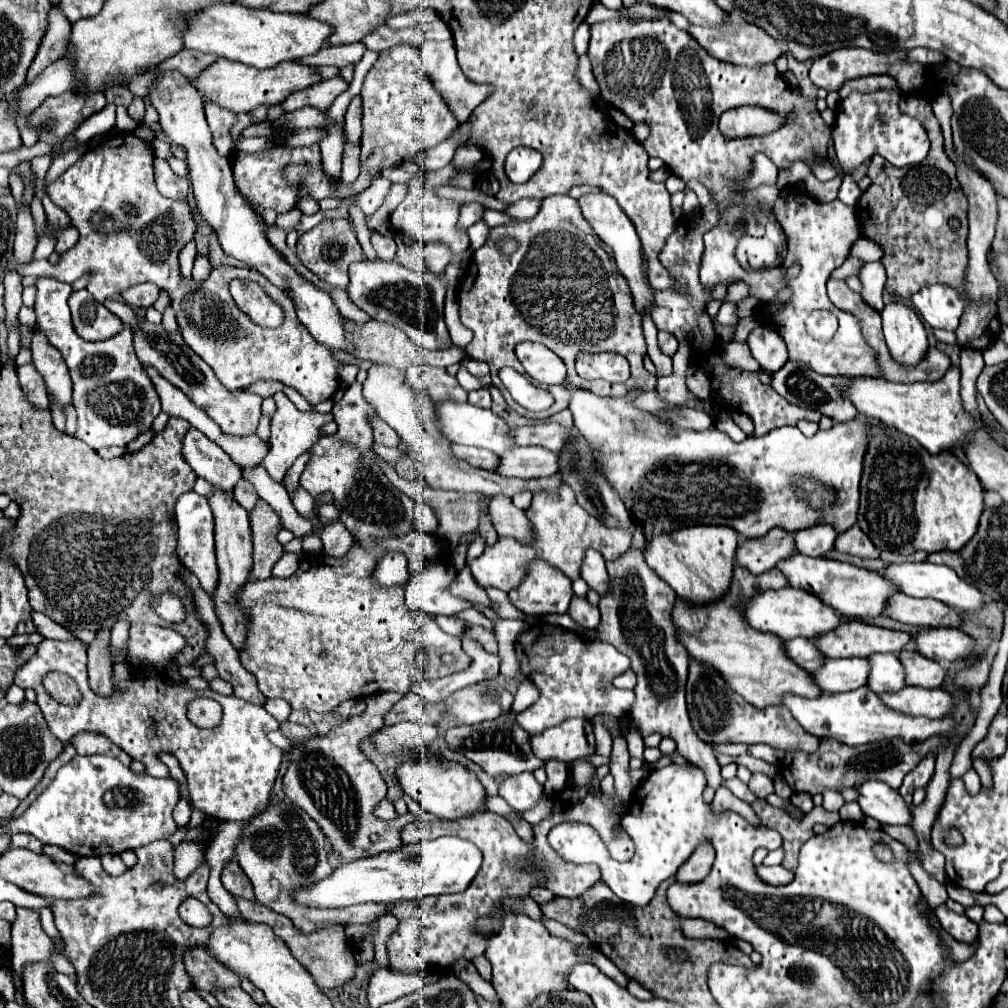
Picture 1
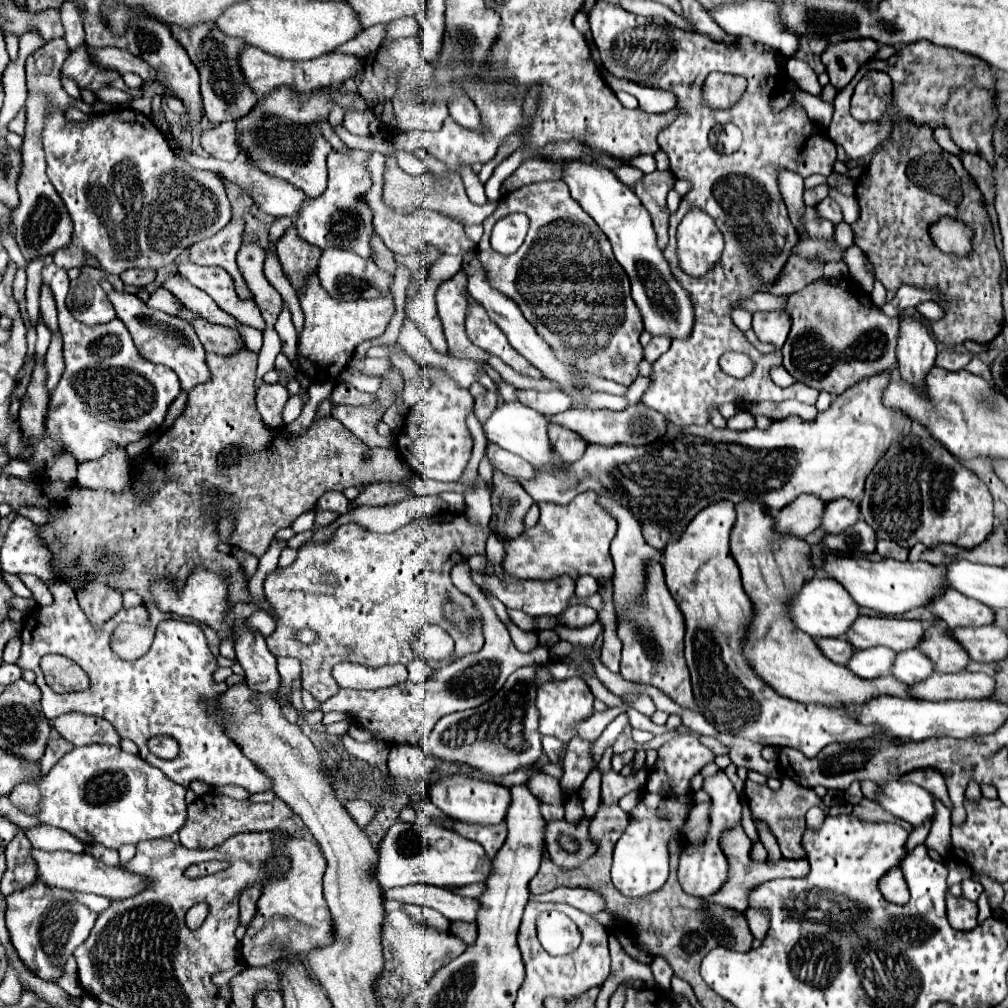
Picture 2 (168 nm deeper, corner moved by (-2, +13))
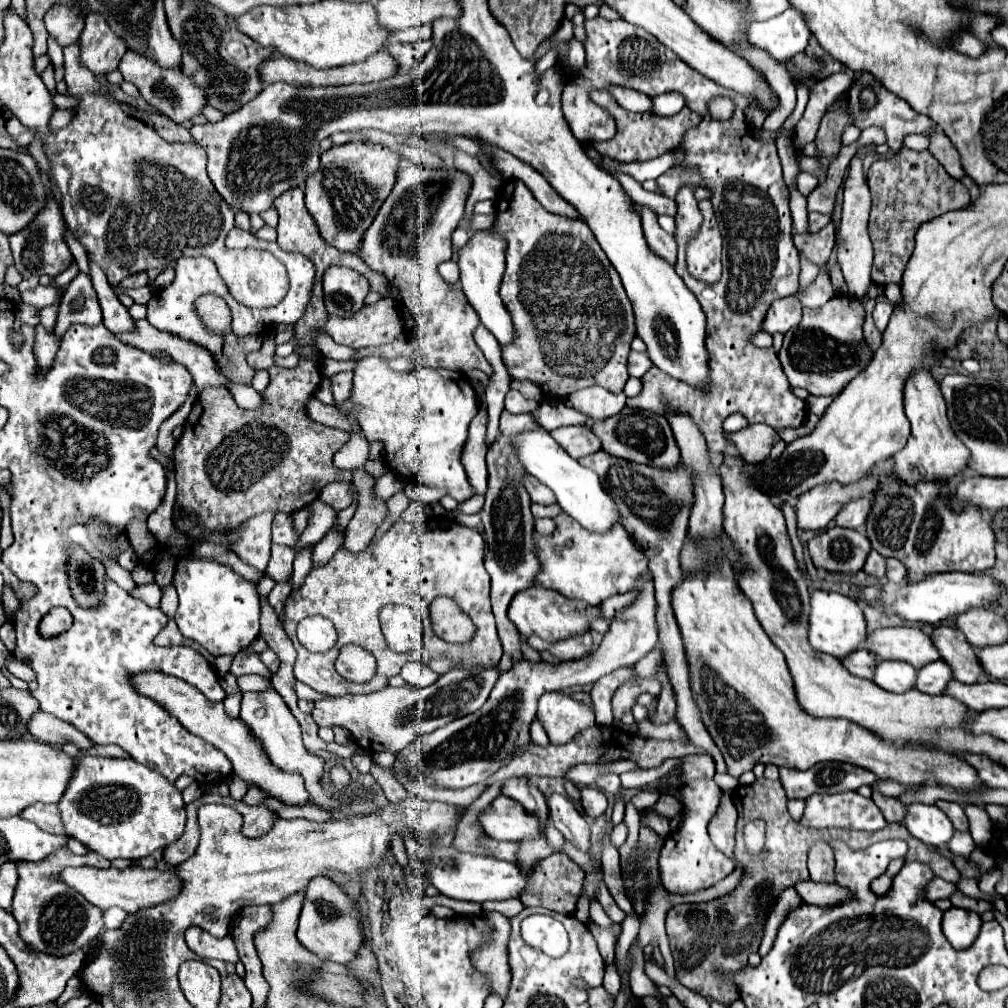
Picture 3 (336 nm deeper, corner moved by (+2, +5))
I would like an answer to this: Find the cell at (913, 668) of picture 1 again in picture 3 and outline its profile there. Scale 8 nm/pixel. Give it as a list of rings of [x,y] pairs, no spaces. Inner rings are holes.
[[[938,626],[932,632],[932,642],[940,658],[952,668],[954,680],[972,684],[982,676],[982,668],[974,656],[974,648],[964,640],[964,634],[952,626]]]

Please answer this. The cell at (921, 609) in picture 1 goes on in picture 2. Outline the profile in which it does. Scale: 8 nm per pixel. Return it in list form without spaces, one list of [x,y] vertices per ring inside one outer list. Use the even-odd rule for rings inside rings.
[[[950,588],[946,594],[928,604],[928,608],[942,618],[950,630],[964,626],[986,626],[994,622],[994,610],[978,600],[970,600],[958,590]]]

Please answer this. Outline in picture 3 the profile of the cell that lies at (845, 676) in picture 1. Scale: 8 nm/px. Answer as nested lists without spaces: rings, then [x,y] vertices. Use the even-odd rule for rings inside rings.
[[[886,660],[886,662],[876,664],[872,682],[876,682],[884,690],[906,692],[906,690],[914,688],[916,668],[912,668],[910,664],[900,664],[896,660]]]

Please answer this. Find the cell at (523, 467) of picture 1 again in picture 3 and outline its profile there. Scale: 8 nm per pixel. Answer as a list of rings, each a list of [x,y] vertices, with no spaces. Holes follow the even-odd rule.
[[[564,426],[556,428],[550,434],[574,460],[580,460],[600,450],[600,440],[596,440],[596,436],[592,436],[586,426]]]

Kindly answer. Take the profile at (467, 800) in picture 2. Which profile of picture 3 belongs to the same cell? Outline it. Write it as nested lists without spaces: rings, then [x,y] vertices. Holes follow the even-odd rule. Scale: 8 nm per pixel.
[[[498,796],[484,808],[484,812],[478,814],[476,824],[482,828],[482,832],[494,840],[522,840],[532,838],[540,834],[540,824],[536,822],[536,816],[528,816],[516,800]]]

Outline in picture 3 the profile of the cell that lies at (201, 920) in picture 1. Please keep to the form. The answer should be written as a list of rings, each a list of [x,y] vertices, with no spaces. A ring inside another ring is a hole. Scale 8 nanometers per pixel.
[[[190,926],[184,932],[186,944],[192,952],[205,959],[226,960],[226,962],[238,962],[238,952],[236,946],[232,944],[230,935],[224,938],[214,938],[208,932],[204,932],[198,926]]]

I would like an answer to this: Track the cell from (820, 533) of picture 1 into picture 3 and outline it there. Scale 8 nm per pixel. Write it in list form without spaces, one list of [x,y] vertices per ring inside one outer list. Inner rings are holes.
[[[858,498],[858,500],[852,500],[848,502],[834,518],[836,526],[842,526],[842,528],[854,528],[854,530],[860,530],[866,522],[866,516],[868,516],[868,508],[870,508],[870,498]]]

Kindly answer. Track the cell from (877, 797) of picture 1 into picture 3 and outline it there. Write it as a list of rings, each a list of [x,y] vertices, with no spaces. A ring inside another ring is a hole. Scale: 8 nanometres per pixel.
[[[920,802],[906,806],[902,826],[906,826],[914,838],[930,846],[944,846],[954,834],[952,822],[940,808]]]

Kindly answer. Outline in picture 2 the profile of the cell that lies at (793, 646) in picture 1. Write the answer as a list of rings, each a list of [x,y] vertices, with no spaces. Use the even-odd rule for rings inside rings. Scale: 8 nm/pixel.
[[[820,638],[816,640],[820,650],[836,664],[846,664],[846,660],[852,658],[852,646],[844,638]]]

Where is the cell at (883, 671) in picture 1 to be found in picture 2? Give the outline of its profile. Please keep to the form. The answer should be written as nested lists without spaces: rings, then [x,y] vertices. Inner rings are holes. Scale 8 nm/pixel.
[[[906,650],[896,656],[892,676],[902,680],[904,684],[912,686],[926,680],[930,674],[934,674],[934,664],[920,650]]]

